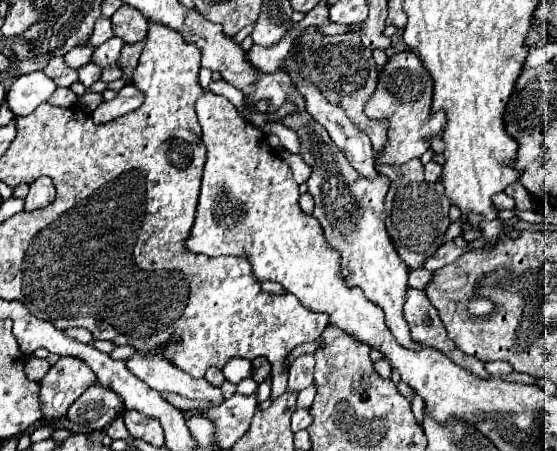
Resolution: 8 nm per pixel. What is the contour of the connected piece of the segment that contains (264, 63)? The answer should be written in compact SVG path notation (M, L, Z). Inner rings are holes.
M294 24L294 28L288 32L288 36L284 40L280 40L276 46L270 46L270 48L262 48L262 46L252 46L248 50L248 60L254 62L254 66L262 72L274 72L282 58L290 52L290 40L298 36L298 24Z

